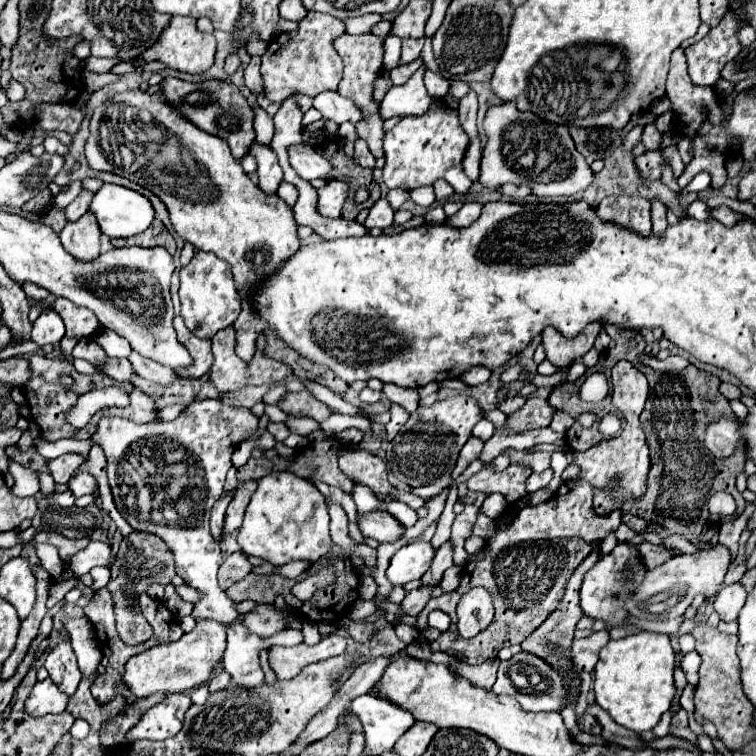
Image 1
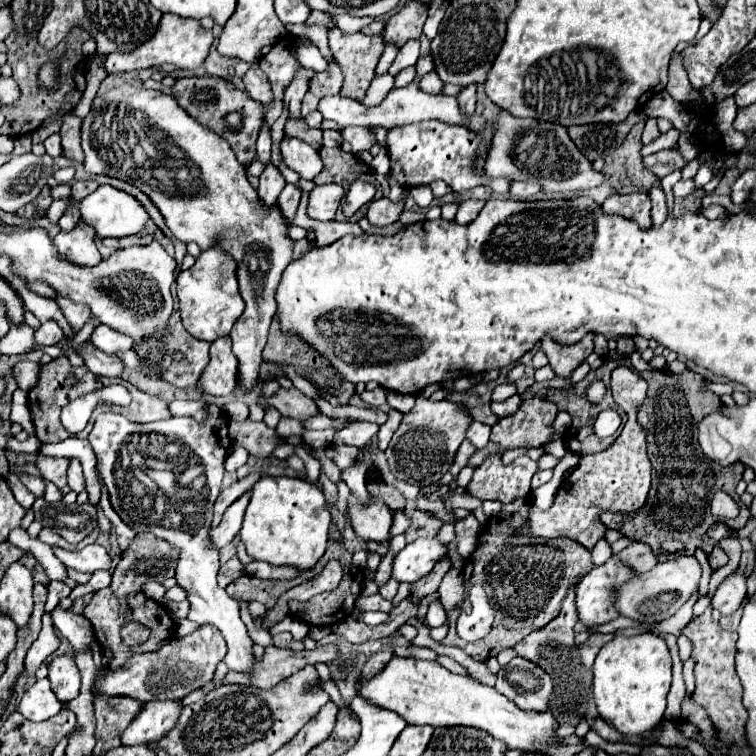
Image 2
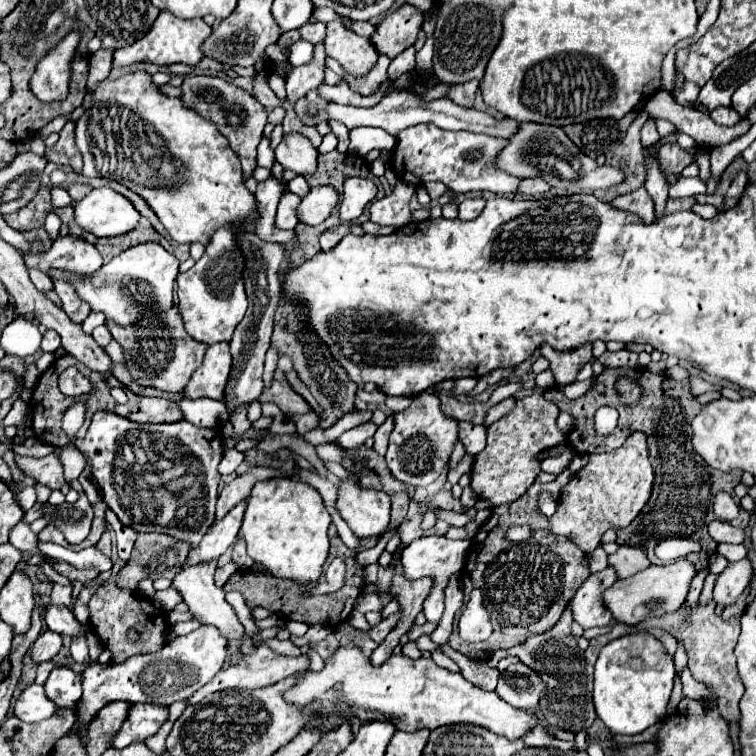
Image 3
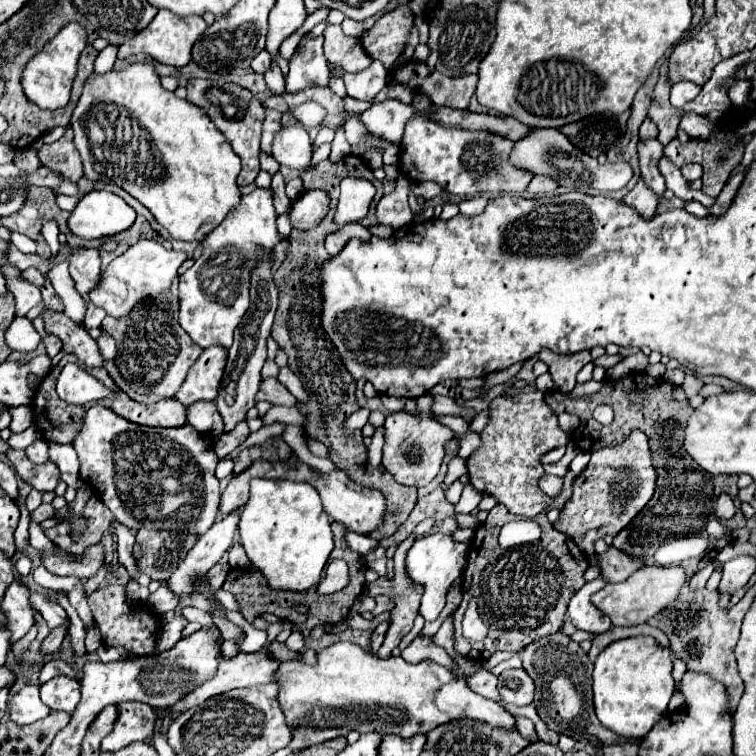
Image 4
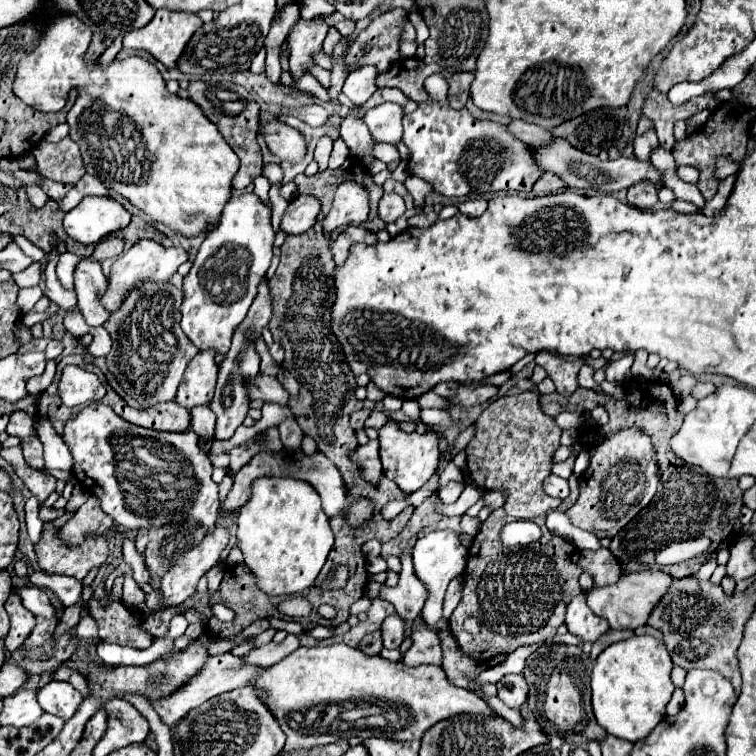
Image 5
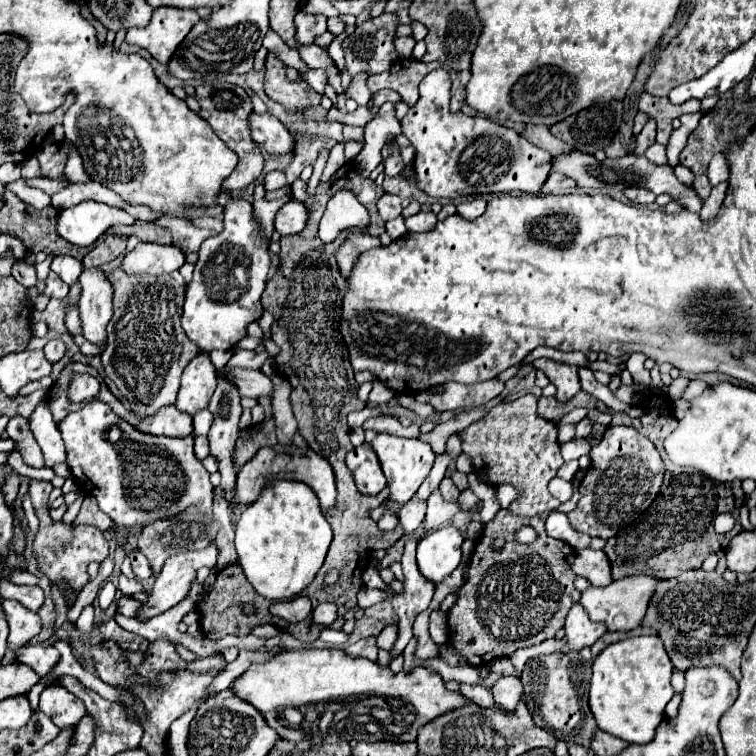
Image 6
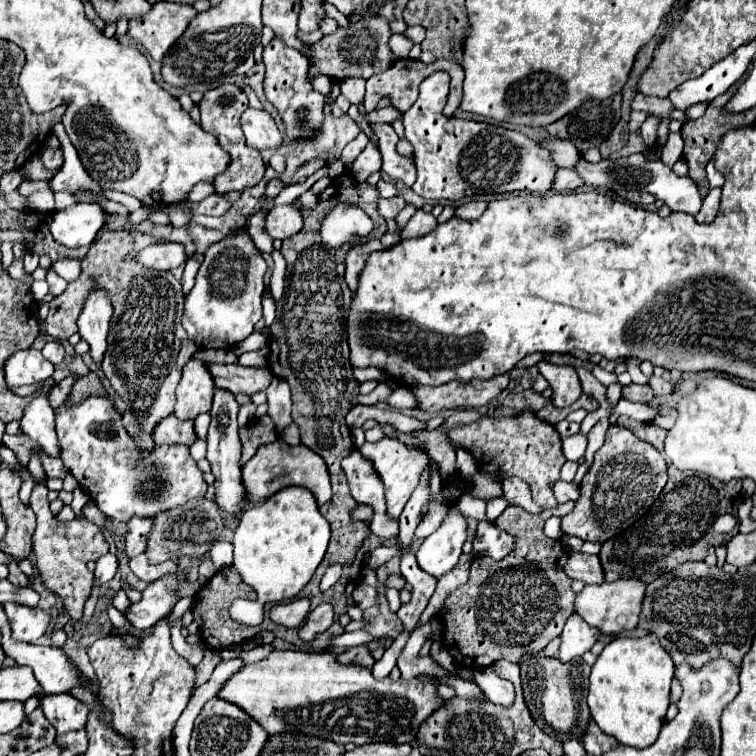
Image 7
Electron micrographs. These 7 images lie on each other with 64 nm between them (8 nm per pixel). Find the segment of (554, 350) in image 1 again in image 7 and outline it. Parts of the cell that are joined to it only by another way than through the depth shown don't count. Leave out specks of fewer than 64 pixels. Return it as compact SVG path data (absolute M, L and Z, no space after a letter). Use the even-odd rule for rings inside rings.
M540 362L538 370L552 388L552 404L556 408L570 406L582 394L580 380L572 366L554 366L550 362Z

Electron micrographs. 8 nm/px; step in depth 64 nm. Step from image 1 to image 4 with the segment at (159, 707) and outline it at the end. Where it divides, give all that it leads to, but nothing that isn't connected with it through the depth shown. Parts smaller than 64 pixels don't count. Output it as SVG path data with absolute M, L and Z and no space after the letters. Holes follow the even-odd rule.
M122 702L118 704L118 718L112 732L102 740L100 752L120 750L136 740L148 740L154 732L156 710L142 702Z

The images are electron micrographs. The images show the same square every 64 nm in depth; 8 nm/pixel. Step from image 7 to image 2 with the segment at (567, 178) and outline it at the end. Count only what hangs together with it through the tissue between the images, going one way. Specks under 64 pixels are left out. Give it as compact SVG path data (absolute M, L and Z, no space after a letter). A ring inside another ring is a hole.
M528 180L528 182L512 182L510 196L516 198L516 200L526 200L526 198L530 198L532 194L536 194L540 190L542 188L536 182L532 182L532 180Z

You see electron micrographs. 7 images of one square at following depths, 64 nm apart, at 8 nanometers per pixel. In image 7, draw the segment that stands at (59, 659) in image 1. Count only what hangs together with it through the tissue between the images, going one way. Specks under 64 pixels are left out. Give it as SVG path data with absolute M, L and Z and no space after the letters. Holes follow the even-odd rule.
M46 694L40 700L44 716L56 728L58 734L82 730L88 720L88 708L74 696L52 696Z

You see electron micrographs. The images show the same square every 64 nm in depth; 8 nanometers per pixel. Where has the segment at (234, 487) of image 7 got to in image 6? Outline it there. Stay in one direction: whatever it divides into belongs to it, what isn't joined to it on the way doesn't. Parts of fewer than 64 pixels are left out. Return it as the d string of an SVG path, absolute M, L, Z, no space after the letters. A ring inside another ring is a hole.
M218 380L218 388L210 400L208 410L214 414L212 428L208 432L210 442L210 456L218 460L218 472L222 476L220 488L224 492L224 498L230 500L236 488L236 474L234 468L234 448L238 438L238 420L242 414L240 406L240 394L236 388L228 384L228 380Z

